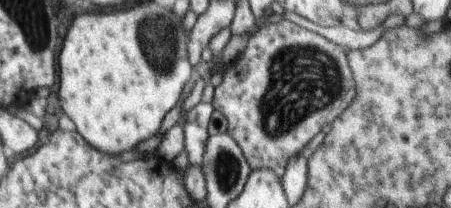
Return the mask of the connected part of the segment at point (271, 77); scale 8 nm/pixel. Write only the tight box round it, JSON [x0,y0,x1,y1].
[211,21,356,178]

